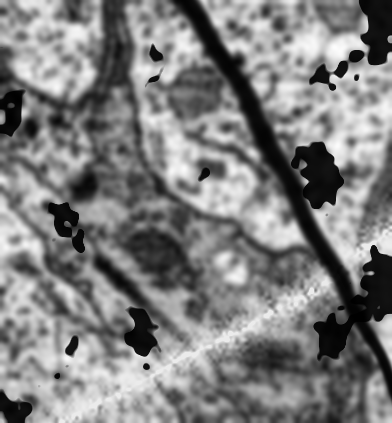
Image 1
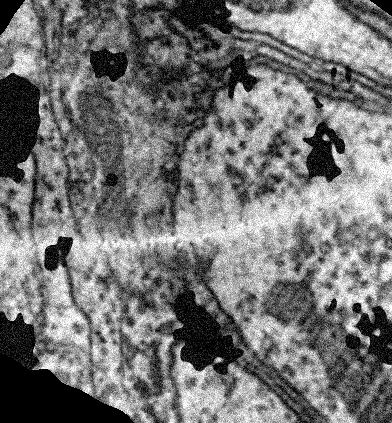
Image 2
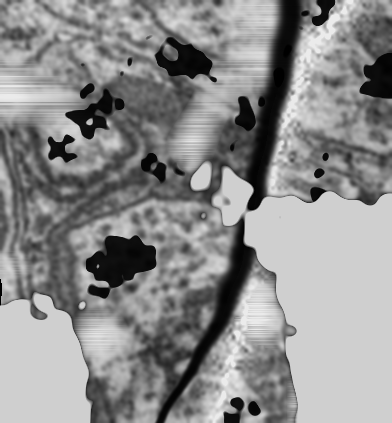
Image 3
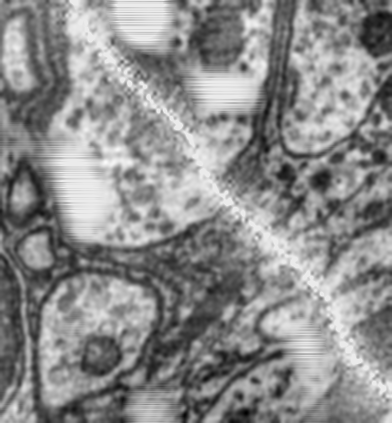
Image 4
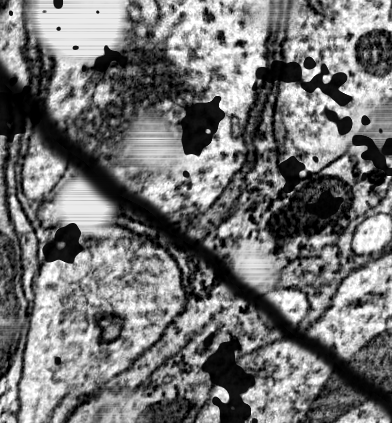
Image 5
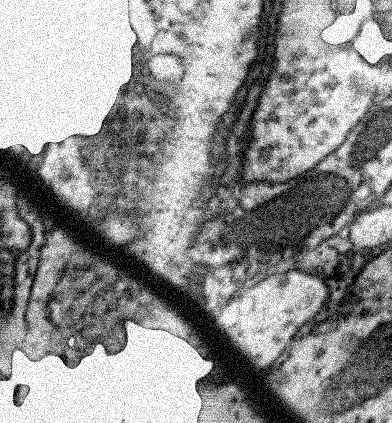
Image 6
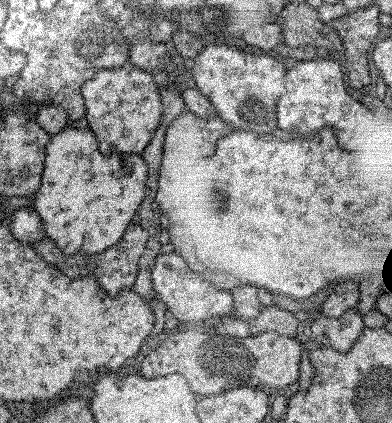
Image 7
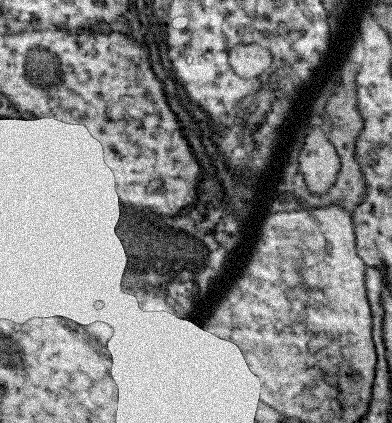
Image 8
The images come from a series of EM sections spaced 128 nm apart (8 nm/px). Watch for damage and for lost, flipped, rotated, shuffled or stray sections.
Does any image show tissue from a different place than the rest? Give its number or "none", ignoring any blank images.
7

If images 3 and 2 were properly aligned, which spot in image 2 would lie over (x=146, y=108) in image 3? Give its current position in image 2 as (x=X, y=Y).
(x=110, y=118)

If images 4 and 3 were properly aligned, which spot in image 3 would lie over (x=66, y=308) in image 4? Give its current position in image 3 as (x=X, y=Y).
(x=55, y=173)

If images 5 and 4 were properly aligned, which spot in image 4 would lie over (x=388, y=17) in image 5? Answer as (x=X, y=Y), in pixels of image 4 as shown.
(x=387, y=0)

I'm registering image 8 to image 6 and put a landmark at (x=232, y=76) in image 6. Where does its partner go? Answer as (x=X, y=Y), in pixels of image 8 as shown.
(x=180, y=89)

